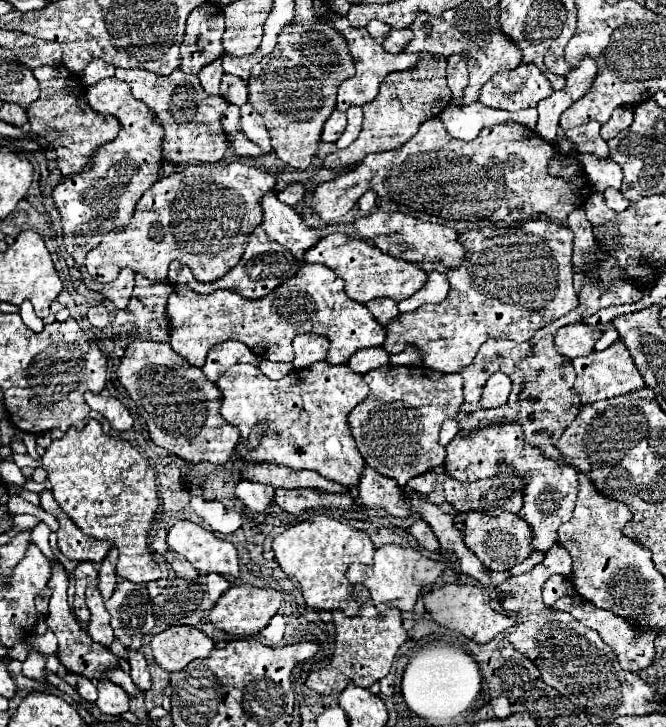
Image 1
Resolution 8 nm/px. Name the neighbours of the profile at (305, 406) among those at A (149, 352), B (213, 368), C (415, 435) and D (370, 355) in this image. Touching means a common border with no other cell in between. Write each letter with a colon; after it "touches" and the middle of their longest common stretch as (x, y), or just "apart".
A: touches (225, 418)
B: touches (235, 364)
C: touches (348, 423)
D: touches (354, 370)

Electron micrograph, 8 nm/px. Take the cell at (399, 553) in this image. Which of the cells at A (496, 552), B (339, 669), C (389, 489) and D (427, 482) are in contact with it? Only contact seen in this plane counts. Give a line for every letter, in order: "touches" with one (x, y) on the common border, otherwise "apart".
A: apart
B: touches (373, 602)
C: apart
D: apart

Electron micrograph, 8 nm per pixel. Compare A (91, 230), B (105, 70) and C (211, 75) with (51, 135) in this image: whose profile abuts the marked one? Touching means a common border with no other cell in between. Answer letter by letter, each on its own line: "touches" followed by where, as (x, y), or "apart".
A: touches (105, 142)
B: touches (81, 80)
C: apart

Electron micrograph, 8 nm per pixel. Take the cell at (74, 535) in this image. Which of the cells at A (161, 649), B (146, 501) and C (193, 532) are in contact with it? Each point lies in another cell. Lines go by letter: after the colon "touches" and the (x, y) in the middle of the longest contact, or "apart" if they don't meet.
A: apart
B: touches (74, 522)
C: apart

